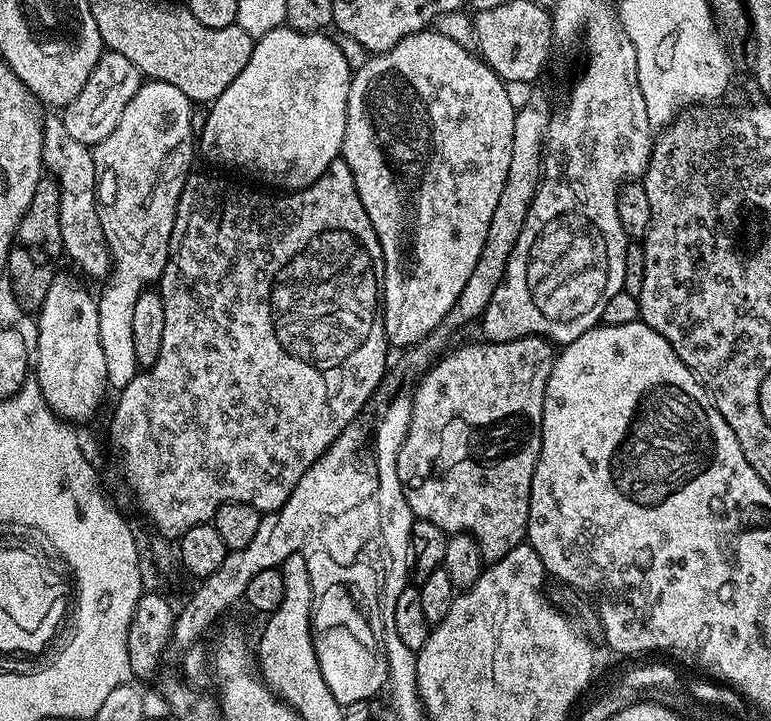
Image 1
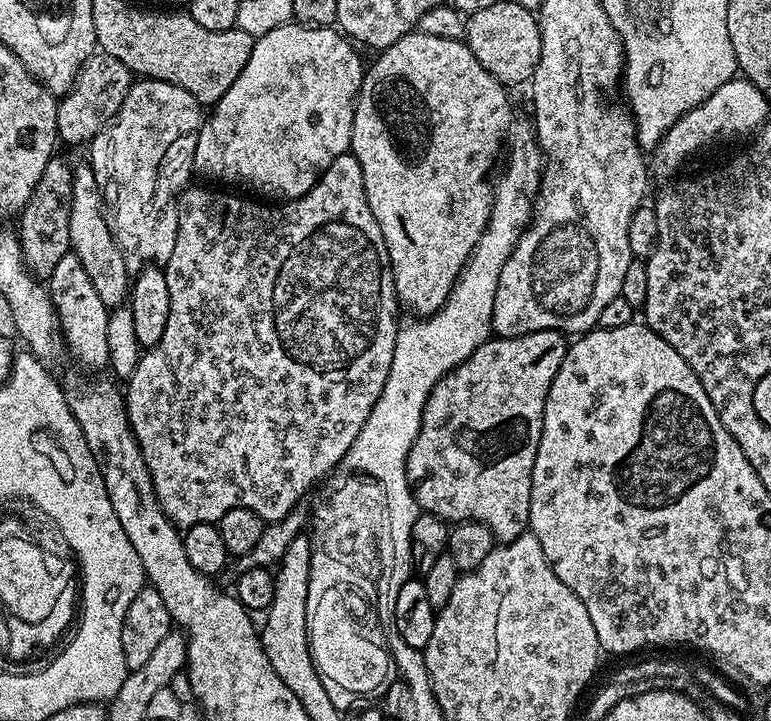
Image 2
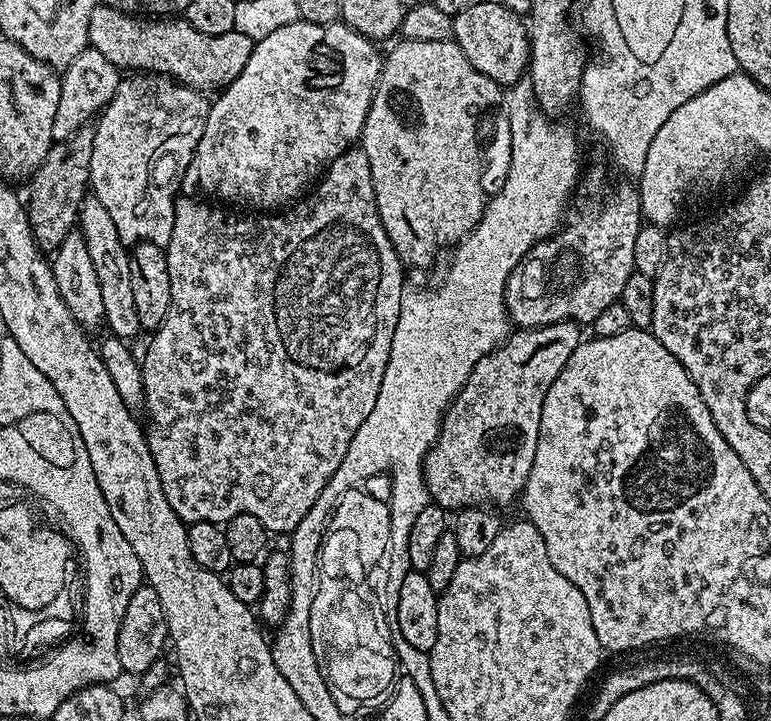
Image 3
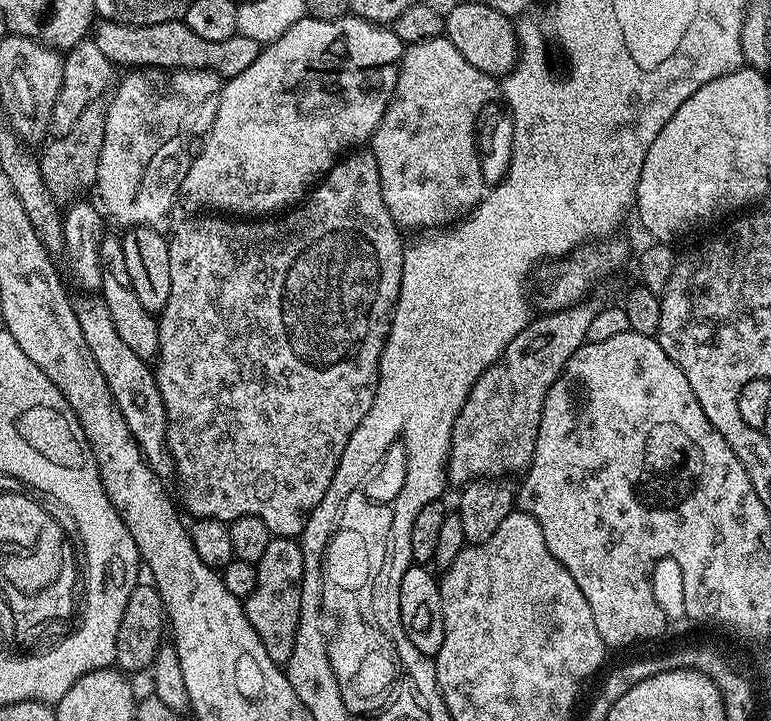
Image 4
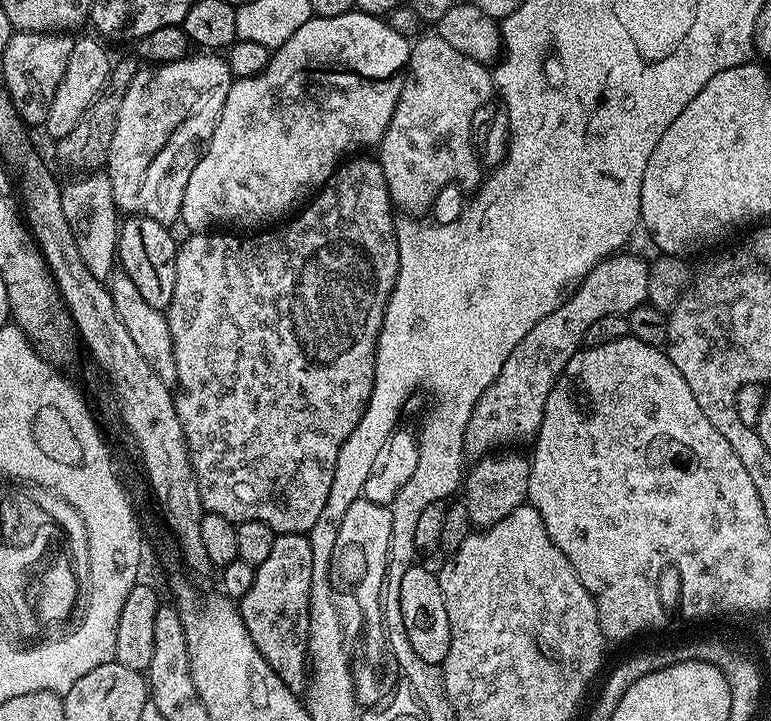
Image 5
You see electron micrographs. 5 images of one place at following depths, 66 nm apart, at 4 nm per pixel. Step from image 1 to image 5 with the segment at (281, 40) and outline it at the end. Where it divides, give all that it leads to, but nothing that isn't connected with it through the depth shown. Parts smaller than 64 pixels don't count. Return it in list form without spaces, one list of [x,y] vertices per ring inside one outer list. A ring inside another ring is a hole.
[[[353,10],[346,14],[338,14],[334,18],[326,18],[325,16],[313,16],[311,20],[307,20],[302,26],[298,26],[298,30],[294,30],[294,34],[290,34],[290,38],[286,38],[286,42],[282,47],[275,49],[269,55],[268,63],[264,65],[264,68],[256,76],[242,76],[232,81],[232,89],[230,94],[226,94],[226,102],[222,106],[220,111],[220,120],[214,126],[214,134],[208,139],[206,147],[201,151],[200,161],[194,166],[194,174],[190,174],[190,182],[186,182],[186,194],[182,194],[182,206],[180,207],[180,218],[179,223],[185,224],[189,229],[189,233],[195,234],[205,230],[215,229],[217,226],[236,226],[232,224],[256,224],[252,226],[264,226],[267,220],[279,221],[281,218],[287,217],[288,211],[291,208],[299,209],[301,205],[305,203],[317,190],[323,188],[325,182],[332,177],[332,173],[336,171],[338,165],[347,157],[349,154],[359,153],[361,150],[368,150],[368,147],[379,145],[380,140],[384,137],[384,131],[386,126],[390,122],[390,118],[394,114],[394,110],[398,106],[398,98],[400,97],[400,91],[404,85],[405,72],[408,67],[408,56],[412,53],[412,44],[410,43],[409,37],[398,34],[398,30],[394,30],[389,26],[387,19],[381,18],[379,15],[371,12],[361,12],[359,10]]]

